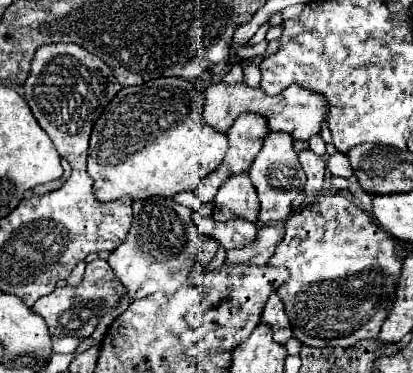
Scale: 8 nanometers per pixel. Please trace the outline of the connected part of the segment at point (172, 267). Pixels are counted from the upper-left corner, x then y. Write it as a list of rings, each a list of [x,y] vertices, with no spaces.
[[[144,198],[134,200],[134,220],[126,240],[110,254],[108,264],[116,272],[118,280],[132,292],[116,312],[104,315],[92,333],[91,337],[101,342],[112,322],[127,310],[128,304],[136,298],[146,298],[154,292],[164,292],[172,296],[178,290],[180,270],[194,270],[194,256],[204,242],[204,234],[198,232],[196,224],[192,222],[192,210],[186,206],[176,204],[172,198]]]

